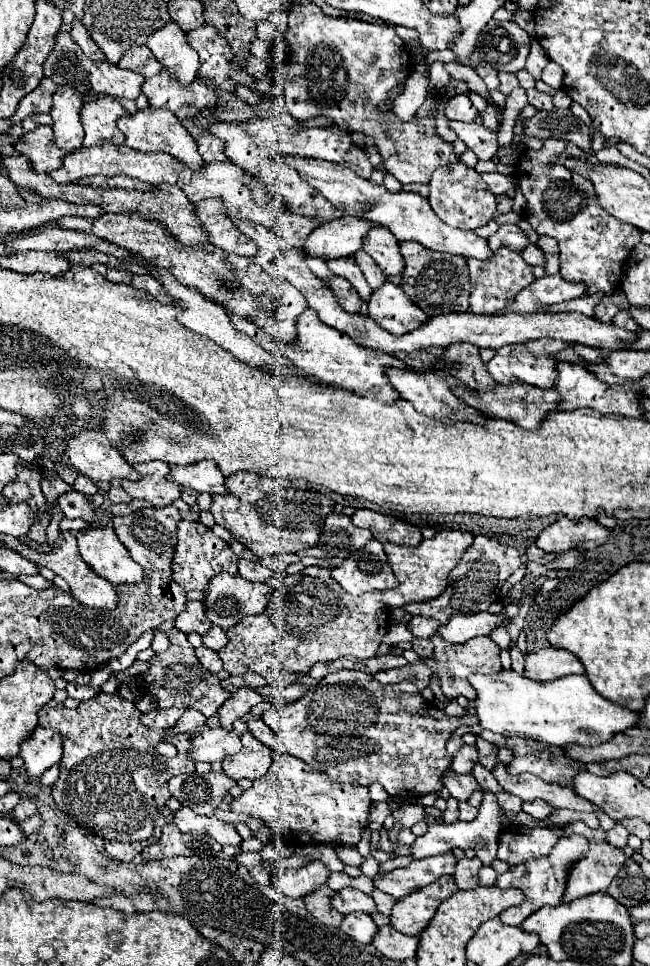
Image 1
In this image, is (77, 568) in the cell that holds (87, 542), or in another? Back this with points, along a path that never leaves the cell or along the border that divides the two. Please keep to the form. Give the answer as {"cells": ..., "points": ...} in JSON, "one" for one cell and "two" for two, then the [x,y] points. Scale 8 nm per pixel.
{"cells":"two","points":[[75,534],[78,550],[86,564],[89,564],[98,576],[102,576],[102,578],[106,578],[106,580],[110,580],[110,582],[118,585]]}

